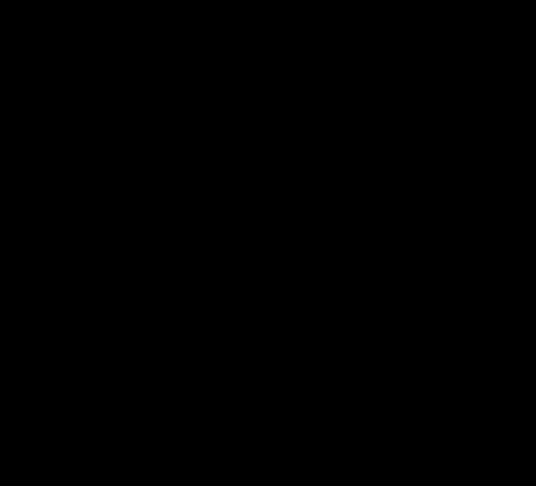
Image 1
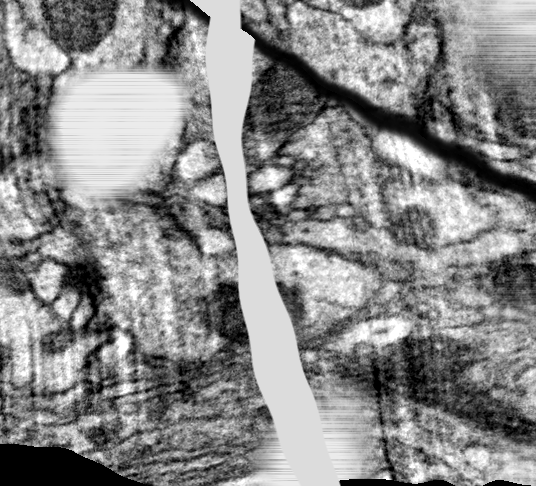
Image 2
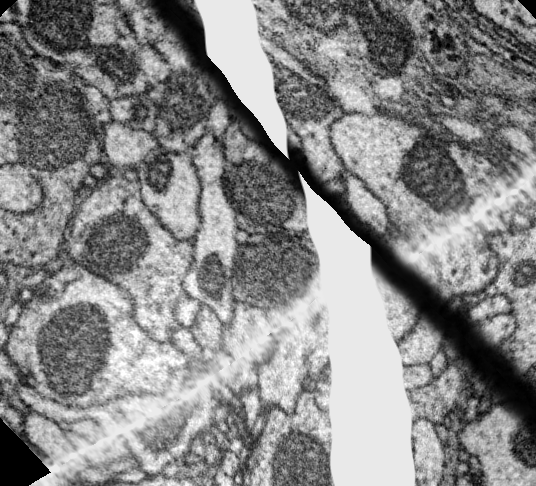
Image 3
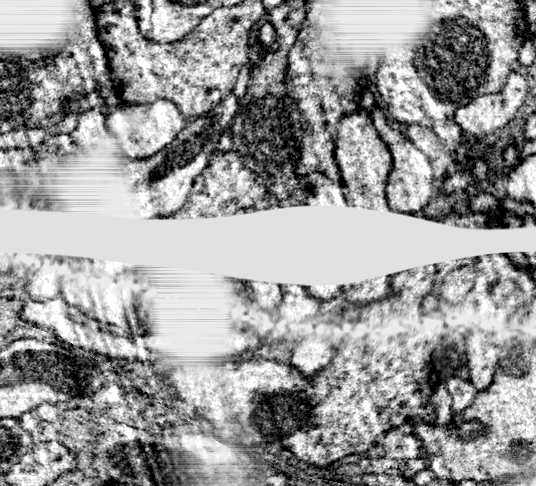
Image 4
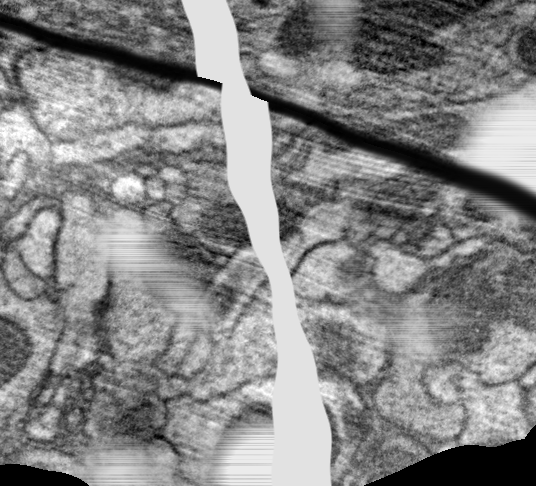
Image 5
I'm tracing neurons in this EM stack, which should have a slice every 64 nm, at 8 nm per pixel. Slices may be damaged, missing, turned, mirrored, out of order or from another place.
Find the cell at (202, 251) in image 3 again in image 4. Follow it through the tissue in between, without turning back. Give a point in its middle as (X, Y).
(157, 187)

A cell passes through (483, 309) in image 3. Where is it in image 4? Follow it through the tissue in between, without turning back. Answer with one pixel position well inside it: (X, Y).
(461, 393)

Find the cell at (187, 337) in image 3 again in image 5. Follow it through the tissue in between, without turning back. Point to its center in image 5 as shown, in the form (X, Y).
(169, 387)

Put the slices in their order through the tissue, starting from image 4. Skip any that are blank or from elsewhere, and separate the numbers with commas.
4, 2, 5, 3

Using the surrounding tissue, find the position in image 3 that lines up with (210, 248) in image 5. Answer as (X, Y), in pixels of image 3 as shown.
(258, 230)

